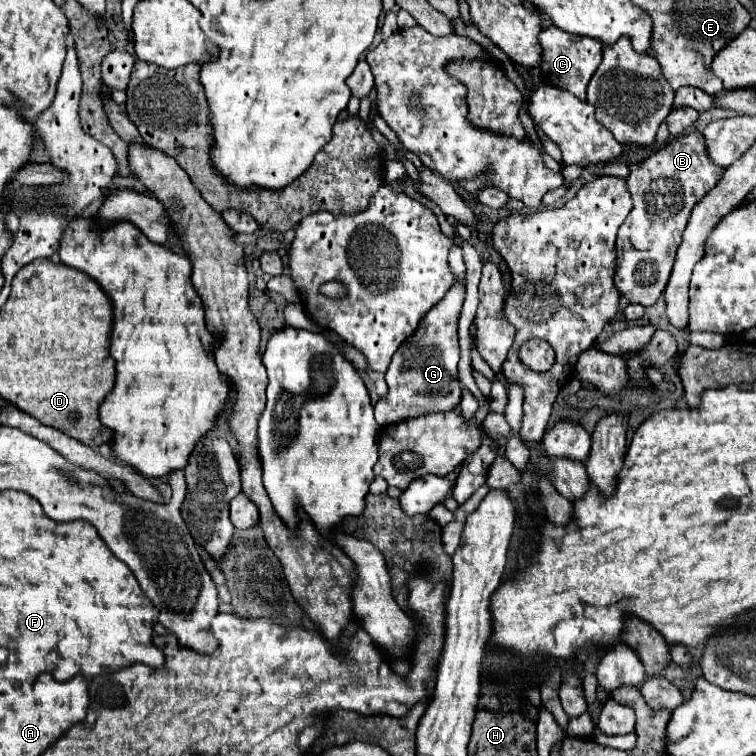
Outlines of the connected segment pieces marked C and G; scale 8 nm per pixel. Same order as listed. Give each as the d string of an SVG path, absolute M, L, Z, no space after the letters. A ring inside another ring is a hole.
M554 25L544 27L538 35L538 41L542 45L540 71L542 71L544 83L566 89L572 95L576 95L580 101L584 101L588 81L602 61L602 47L604 47L602 41L596 41L592 37L572 37L568 33L560 33L560 29L556 29Z
M456 279L448 289L448 293L444 295L444 299L436 303L420 321L416 333L412 333L412 337L404 341L394 353L392 363L386 371L386 383L390 391L374 407L376 421L380 425L396 423L400 419L408 419L428 411L448 411L460 403L458 319L464 297L466 297L466 285L462 279Z

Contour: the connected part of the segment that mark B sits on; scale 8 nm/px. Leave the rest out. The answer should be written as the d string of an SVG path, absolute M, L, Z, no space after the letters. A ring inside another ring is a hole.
M700 131L680 135L662 145L640 163L630 163L628 189L634 199L634 209L620 225L616 239L616 275L618 291L630 301L640 305L654 305L662 295L676 249L682 241L684 225L694 205L720 181L724 169L710 161L706 139Z

